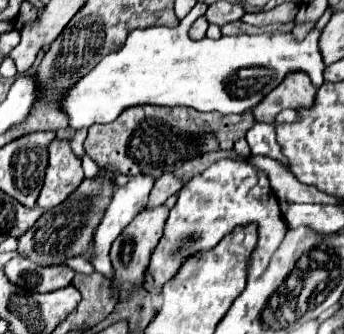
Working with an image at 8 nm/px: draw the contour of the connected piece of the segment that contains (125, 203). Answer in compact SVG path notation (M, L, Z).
M146 175L132 177L128 185L120 187L114 193L112 203L106 209L106 215L94 233L88 259L94 265L94 269L106 275L108 279L112 275L112 263L110 263L108 251L116 241L116 237L124 231L124 227L128 227L128 223L136 217L136 213L140 213L146 207L152 185L154 185L152 177L146 177Z

